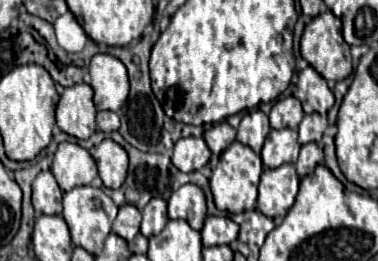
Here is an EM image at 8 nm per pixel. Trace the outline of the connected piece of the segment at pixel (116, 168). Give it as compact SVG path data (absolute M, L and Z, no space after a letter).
M103 139L93 151L93 157L97 161L99 177L103 179L105 187L119 189L127 177L127 151L113 139Z

